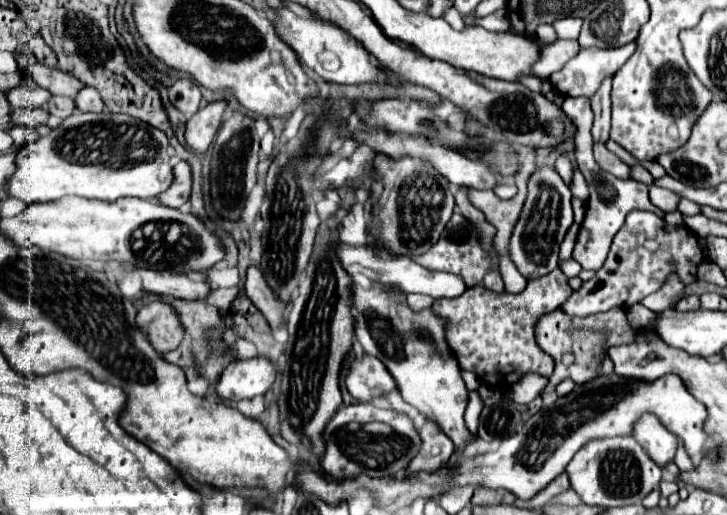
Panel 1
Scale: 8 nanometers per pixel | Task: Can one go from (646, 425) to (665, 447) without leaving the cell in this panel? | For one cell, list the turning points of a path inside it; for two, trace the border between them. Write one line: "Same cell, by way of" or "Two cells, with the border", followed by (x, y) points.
Same cell, by way of (665, 446)

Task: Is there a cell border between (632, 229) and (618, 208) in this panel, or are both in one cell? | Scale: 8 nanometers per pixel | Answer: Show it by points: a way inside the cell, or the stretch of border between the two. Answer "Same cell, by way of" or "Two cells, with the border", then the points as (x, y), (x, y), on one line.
Two cells, with the border (596, 271), (603, 267), (615, 234), (623, 227), (626, 217), (633, 210), (651, 211), (657, 214), (657, 216), (664, 217)

